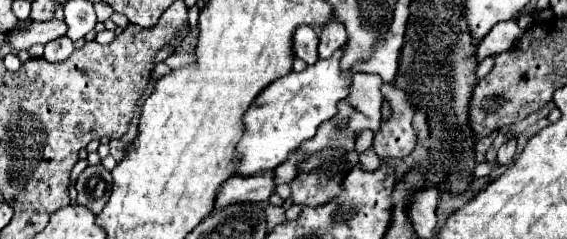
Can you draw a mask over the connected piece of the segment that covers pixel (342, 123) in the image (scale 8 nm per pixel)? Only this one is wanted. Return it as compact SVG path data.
M364 72L352 74L350 94L348 94L348 98L340 100L336 118L330 118L328 122L324 122L324 126L320 126L320 130L316 132L314 138L304 142L304 146L300 146L300 150L294 150L294 154L292 154L292 158L288 158L288 162L282 162L280 166L276 166L276 170L274 170L274 184L280 184L280 182L290 184L298 176L296 174L296 158L300 154L316 154L316 150L326 150L328 146L344 148L348 152L348 150L354 150L356 138L358 138L358 134L362 130L372 130L372 132L380 130L380 122L382 122L380 108L382 108L382 102L384 102L384 96L380 94L380 86L382 84L384 84L384 80L378 74L364 74Z

